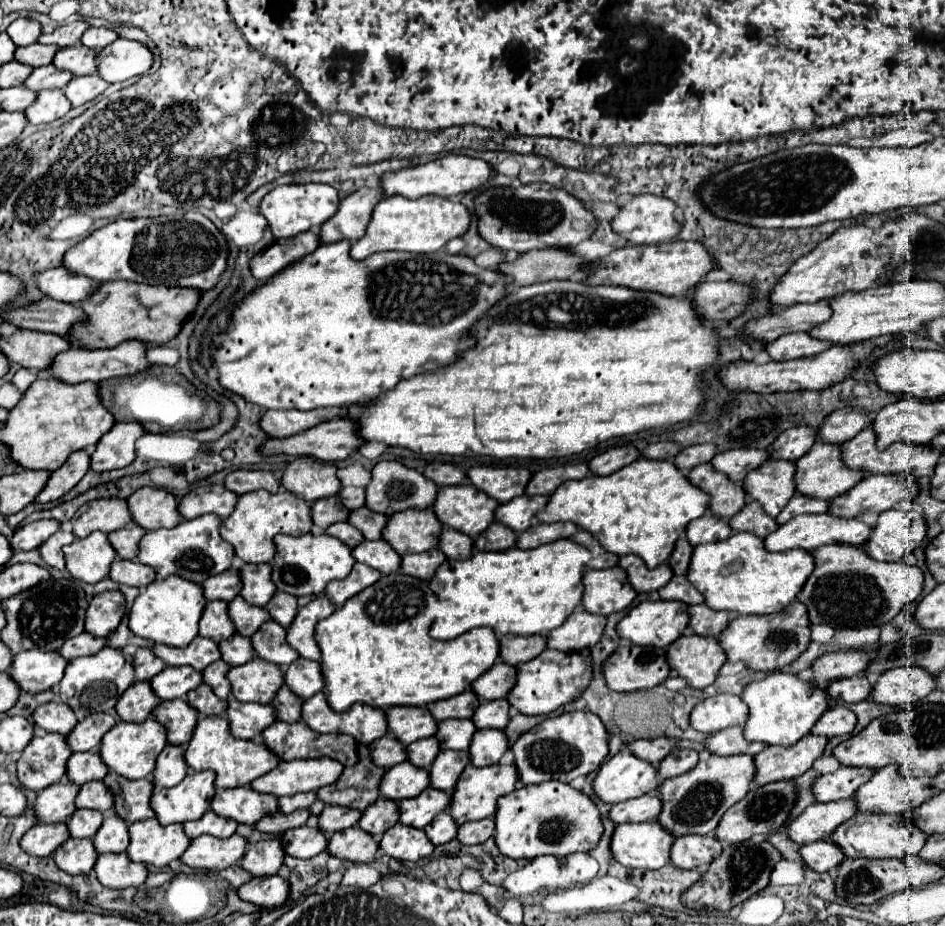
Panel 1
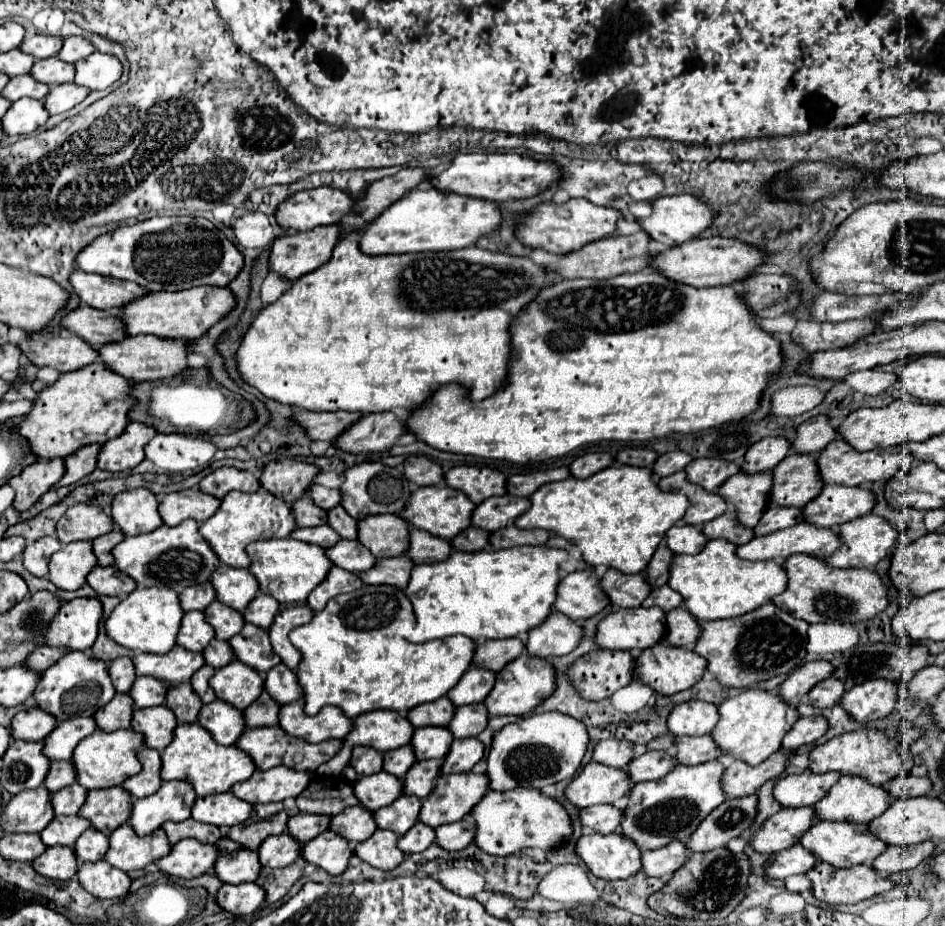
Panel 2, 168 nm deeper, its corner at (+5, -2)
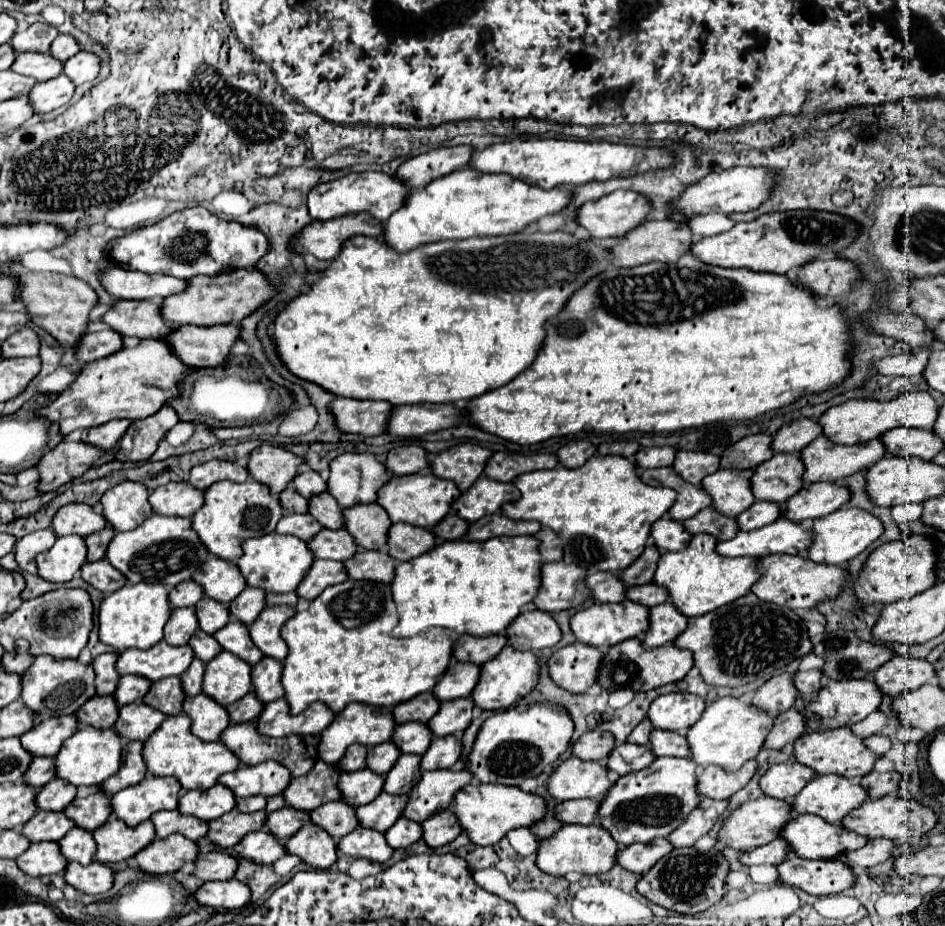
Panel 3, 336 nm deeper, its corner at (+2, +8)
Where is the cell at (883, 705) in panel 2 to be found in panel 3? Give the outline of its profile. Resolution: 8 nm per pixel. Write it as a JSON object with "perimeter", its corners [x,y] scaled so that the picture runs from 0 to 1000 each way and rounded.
{"perimeter":[[[894,733],[894,735],[877,735],[852,766],[850,772],[854,776],[854,787],[862,785],[901,785],[907,779],[913,779],[920,770],[928,768],[934,757],[932,744],[924,733]]]}

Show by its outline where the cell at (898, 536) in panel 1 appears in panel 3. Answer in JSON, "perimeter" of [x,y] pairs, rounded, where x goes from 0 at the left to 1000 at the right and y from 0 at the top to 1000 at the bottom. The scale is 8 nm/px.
{"perimeter":[[[890,548],[875,558],[862,560],[860,565],[860,589],[856,591],[856,604],[865,608],[877,608],[877,610],[894,610],[909,597],[913,597],[924,584],[928,584],[934,578],[937,569],[934,565],[907,548]]]}

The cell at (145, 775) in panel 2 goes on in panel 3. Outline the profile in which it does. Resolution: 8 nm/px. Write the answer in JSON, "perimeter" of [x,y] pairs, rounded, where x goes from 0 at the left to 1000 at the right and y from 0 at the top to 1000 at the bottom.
{"perimeter":[[[139,800],[132,805],[132,824],[128,824],[128,833],[124,833],[120,841],[107,846],[105,852],[111,854],[113,859],[122,859],[128,852],[149,846],[153,837],[156,837],[156,826],[151,820],[151,800]]]}

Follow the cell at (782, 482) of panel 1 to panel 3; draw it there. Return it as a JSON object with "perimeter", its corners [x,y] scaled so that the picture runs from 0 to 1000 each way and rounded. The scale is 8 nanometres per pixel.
{"perimeter":[[[761,506],[742,519],[744,528],[754,537],[754,548],[765,556],[780,558],[790,552],[797,543],[795,530],[797,506]]]}

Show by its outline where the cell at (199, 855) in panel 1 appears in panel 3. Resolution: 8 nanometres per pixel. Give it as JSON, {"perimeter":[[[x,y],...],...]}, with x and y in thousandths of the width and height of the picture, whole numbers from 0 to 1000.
{"perimeter":[[[179,902],[175,906],[164,906],[147,923],[143,923],[145,936],[162,943],[175,945],[189,941],[196,932],[206,932],[211,925],[211,915],[206,908],[196,906],[196,902]]]}

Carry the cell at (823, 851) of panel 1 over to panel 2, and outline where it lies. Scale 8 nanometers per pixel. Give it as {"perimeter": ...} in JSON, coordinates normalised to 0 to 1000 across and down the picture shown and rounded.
{"perimeter":[[[838,913],[836,917],[821,921],[813,928],[813,934],[808,934],[811,947],[815,949],[832,949],[836,945],[842,943],[853,943],[855,938],[859,938],[863,932],[863,928],[859,925],[857,919],[849,917],[849,913]]]}

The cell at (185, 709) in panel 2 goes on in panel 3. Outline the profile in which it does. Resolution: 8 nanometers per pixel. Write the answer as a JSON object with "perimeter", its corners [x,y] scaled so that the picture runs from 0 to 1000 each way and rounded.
{"perimeter":[[[179,731],[170,733],[160,740],[158,748],[151,753],[156,761],[162,766],[172,768],[175,772],[192,772],[194,770],[194,757],[196,757],[196,746],[192,742],[189,731]]]}

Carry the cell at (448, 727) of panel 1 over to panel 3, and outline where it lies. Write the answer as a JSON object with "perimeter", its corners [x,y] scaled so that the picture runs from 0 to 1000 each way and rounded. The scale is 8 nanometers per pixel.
{"perimeter":[[[437,779],[437,781],[426,781],[420,783],[420,789],[416,792],[416,802],[424,807],[426,813],[441,813],[448,815],[458,800],[458,789],[454,787],[452,781]]]}

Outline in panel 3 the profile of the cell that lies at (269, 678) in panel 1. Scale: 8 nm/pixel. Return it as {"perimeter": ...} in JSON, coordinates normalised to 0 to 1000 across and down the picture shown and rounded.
{"perimeter":[[[234,703],[217,718],[215,748],[234,761],[253,757],[266,742],[266,718],[242,703]]]}

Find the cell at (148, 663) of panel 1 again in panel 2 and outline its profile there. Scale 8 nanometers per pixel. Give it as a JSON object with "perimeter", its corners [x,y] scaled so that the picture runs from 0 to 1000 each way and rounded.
{"perimeter":[[[125,710],[116,716],[116,733],[121,735],[123,748],[135,748],[144,727],[142,727],[142,716],[138,710]]]}

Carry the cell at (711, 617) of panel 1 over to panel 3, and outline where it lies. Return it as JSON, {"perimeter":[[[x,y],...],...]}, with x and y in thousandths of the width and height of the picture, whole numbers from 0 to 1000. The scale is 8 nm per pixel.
{"perimeter":[[[706,647],[699,653],[689,656],[689,677],[680,690],[683,699],[699,699],[712,694],[727,677],[727,666],[716,660],[716,656]]]}

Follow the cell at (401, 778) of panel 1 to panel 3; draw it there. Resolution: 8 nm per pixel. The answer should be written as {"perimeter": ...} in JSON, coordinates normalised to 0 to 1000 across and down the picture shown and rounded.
{"perimeter":[[[393,830],[363,835],[359,846],[363,863],[376,871],[388,869],[395,863],[399,863],[399,859],[405,854],[405,848],[407,848],[407,837],[401,837]]]}

